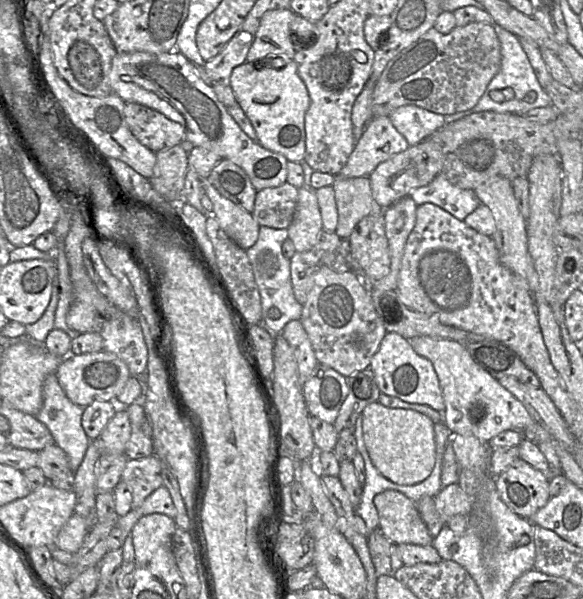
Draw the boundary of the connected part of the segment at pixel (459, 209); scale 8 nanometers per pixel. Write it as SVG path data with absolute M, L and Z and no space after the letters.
M441 173L426 186L412 190L409 196L417 205L435 204L462 221L481 204L473 190L453 185Z

